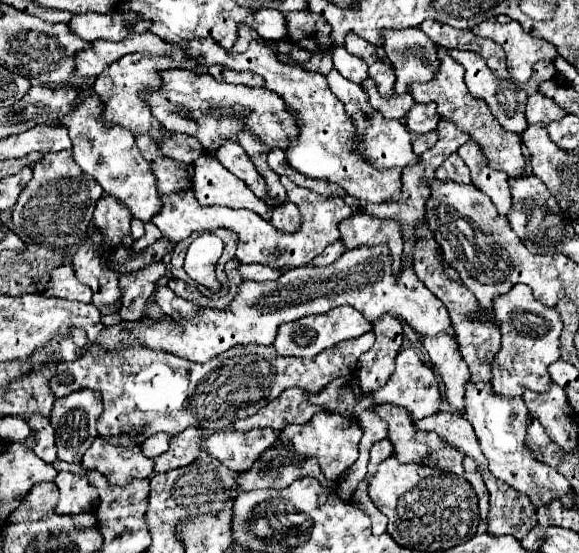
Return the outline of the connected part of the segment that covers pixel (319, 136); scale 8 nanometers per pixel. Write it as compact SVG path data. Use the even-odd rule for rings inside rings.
M196 39L196 41L188 43L188 55L204 57L206 67L224 65L234 71L260 73L266 79L264 87L274 91L278 97L282 97L282 101L288 105L288 109L296 115L298 129L300 129L298 137L288 145L288 149L284 149L286 161L290 155L288 163L292 169L296 169L298 173L312 177L312 179L324 179L324 181L338 183L346 189L346 193L350 193L352 197L356 197L360 201L382 203L388 199L396 199L400 195L400 187L402 187L402 183L400 183L402 169L376 169L364 157L360 157L354 151L360 135L356 133L356 127L352 125L350 115L344 111L344 103L330 91L326 77L320 73L308 73L302 69L302 65L280 63L278 53L292 55L296 61L308 61L312 55L310 51L298 49L296 45L288 43L286 39L278 41L278 45L274 43L272 47L252 41L248 51L236 53L236 55L222 49L216 41L210 41L210 39Z

